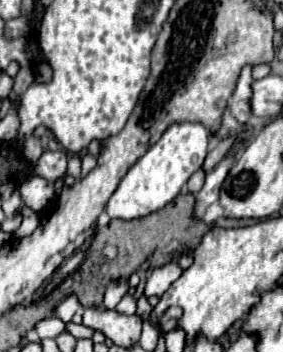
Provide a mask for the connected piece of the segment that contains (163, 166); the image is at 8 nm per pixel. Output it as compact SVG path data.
M175 123L171 125L163 137L149 147L149 151L127 171L127 175L121 179L119 187L111 195L105 211L111 219L135 219L145 217L161 207L165 207L169 201L173 201L189 177L201 169L207 155L207 129L199 123Z

